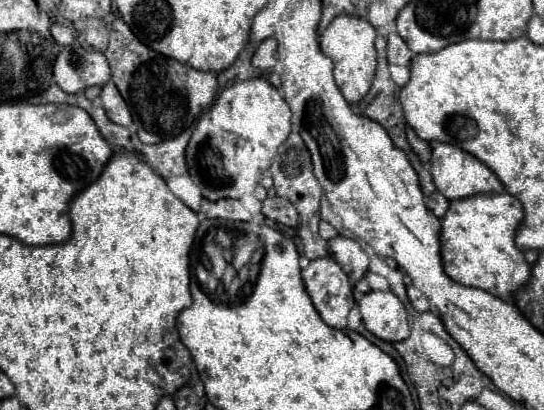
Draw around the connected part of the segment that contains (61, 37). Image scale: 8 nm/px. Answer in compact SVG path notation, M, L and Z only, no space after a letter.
M53 23L51 25L51 33L53 33L53 37L55 37L55 41L59 45L69 45L73 41L73 37L75 37L67 23Z

